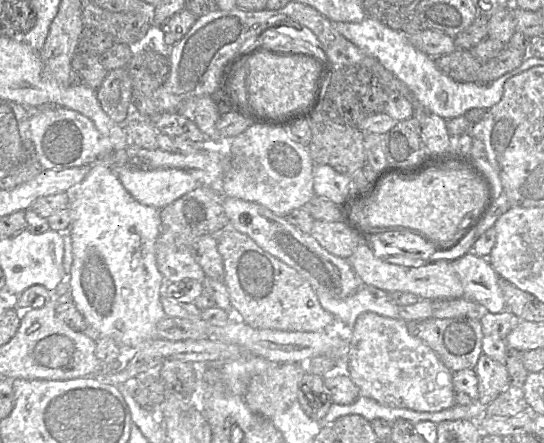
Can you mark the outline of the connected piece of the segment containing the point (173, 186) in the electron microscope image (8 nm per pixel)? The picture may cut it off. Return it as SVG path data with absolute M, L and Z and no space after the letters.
M121 166L112 170L135 200L158 210L198 186L193 176L178 169L136 170Z

